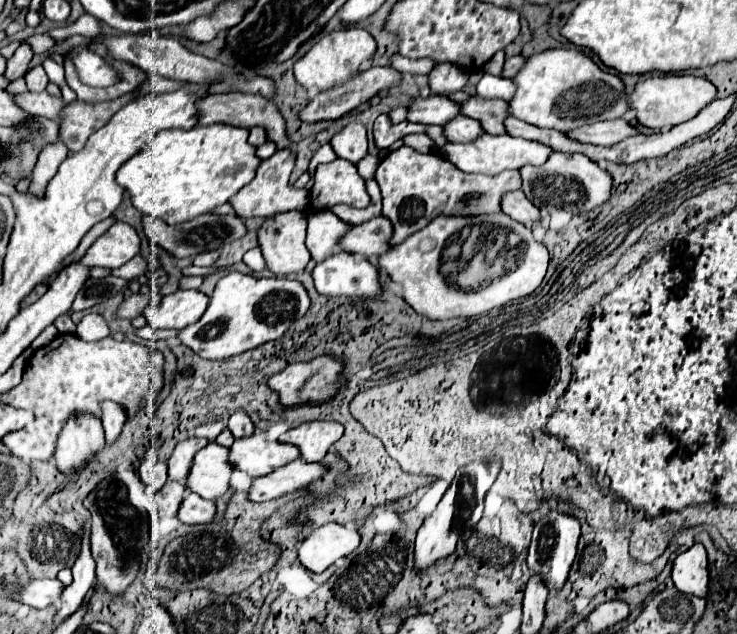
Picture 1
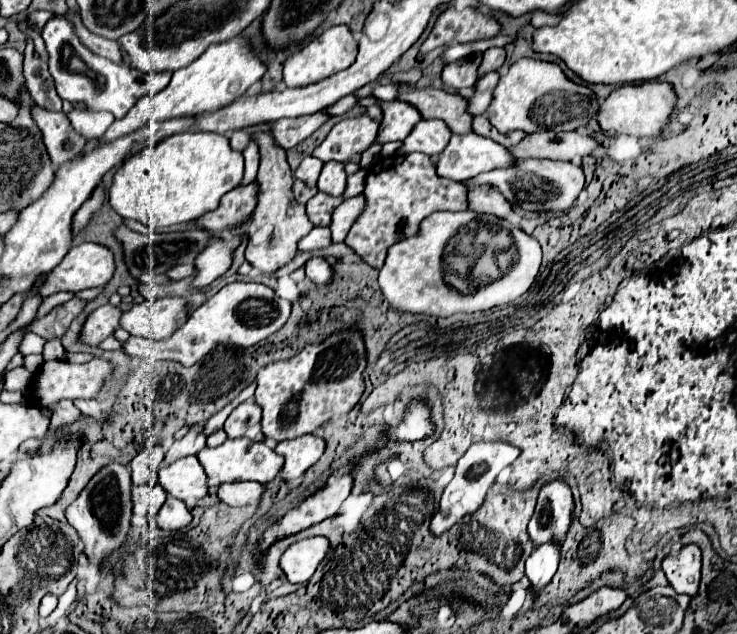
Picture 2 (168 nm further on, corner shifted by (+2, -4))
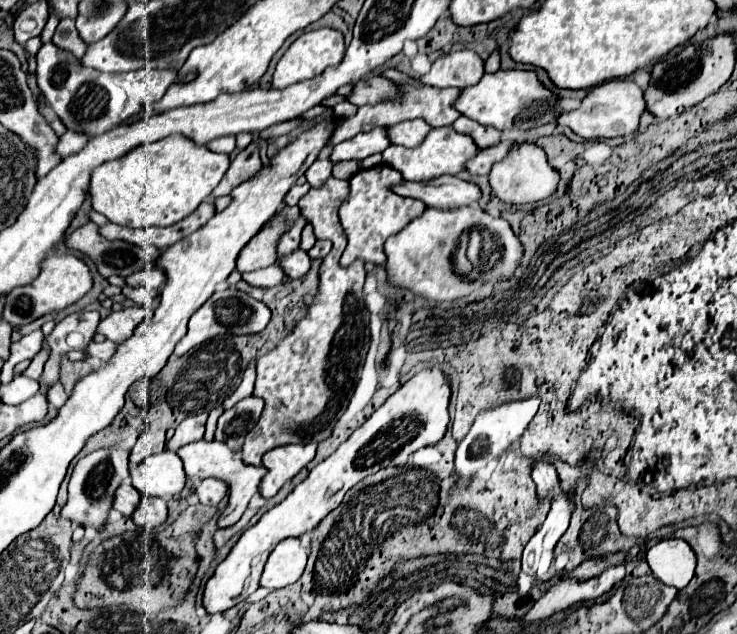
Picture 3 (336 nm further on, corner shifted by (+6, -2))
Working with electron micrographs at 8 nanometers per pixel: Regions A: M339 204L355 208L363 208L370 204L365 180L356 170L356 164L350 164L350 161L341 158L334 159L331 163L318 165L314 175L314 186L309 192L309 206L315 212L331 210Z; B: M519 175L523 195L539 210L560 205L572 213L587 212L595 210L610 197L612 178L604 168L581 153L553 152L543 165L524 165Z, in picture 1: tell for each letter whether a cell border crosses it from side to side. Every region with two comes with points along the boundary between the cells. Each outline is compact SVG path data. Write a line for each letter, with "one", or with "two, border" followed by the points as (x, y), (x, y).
A: one
B: one

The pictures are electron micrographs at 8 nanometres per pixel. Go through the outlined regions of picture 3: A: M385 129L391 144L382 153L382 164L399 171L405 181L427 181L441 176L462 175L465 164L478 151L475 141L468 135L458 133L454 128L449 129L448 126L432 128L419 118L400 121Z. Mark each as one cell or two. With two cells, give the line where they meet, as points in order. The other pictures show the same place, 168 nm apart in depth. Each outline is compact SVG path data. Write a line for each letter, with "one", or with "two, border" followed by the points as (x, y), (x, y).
A: two, border (432, 128), (420, 144), (410, 147), (391, 144)

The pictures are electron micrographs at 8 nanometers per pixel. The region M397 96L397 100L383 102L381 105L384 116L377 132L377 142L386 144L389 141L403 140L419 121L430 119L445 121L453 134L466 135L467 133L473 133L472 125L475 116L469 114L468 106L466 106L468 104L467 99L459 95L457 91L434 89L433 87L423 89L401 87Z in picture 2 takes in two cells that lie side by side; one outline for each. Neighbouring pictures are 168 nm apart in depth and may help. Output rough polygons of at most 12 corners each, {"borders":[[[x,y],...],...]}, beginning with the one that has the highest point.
{"borders":[[[401,87],[397,100],[453,134],[473,133],[475,116],[457,91]],[[404,101],[383,102],[376,141],[405,139],[423,120]]]}

